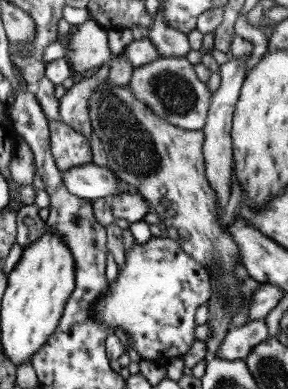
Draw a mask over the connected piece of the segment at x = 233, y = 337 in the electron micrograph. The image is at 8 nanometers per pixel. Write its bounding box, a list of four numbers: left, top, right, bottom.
[213,319,269,361]

